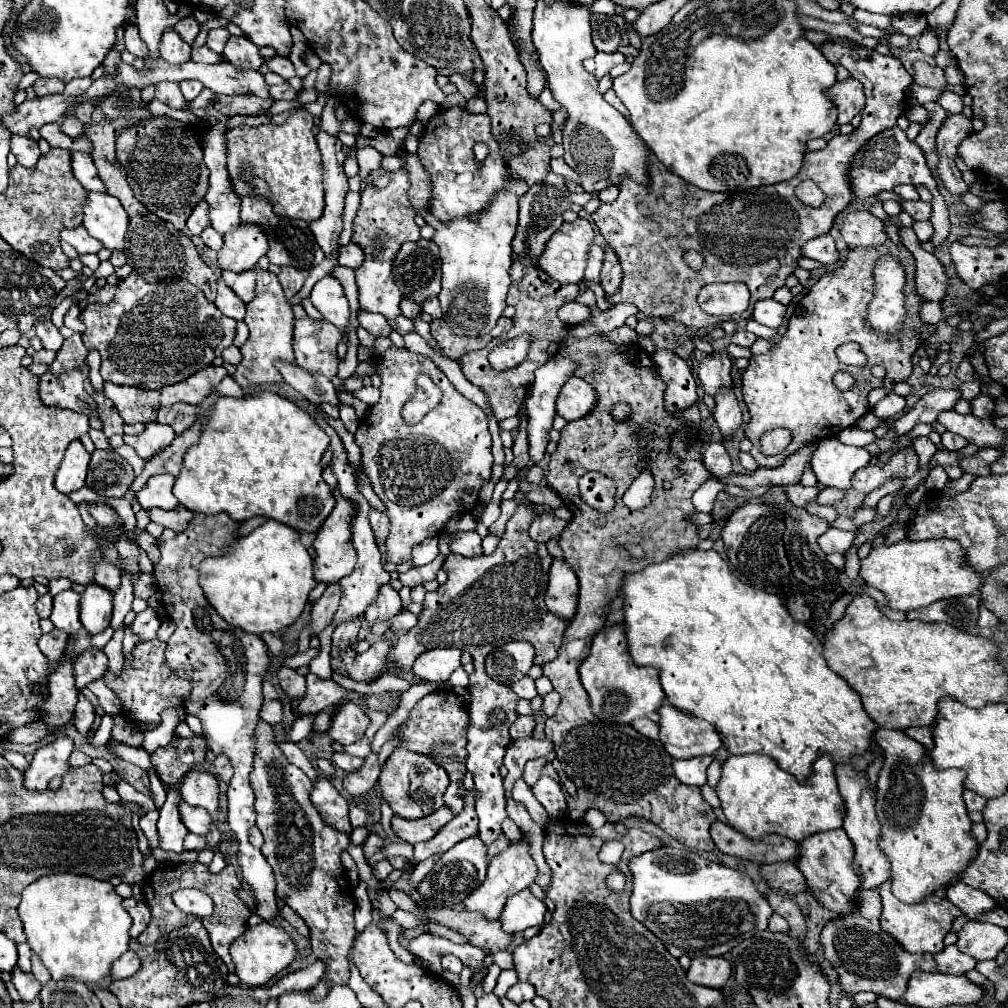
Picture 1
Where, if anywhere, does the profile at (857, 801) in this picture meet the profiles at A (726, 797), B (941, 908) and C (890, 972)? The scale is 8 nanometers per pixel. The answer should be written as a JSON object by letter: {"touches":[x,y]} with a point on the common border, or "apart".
{"A":{"touches":[840,795]},"B":{"touches":[882,883]},"C":{"touches":[869,888]}}

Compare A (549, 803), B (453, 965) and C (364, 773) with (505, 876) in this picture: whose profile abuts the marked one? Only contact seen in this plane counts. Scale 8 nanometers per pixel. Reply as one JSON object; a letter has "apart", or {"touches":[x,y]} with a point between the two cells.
{"A":"apart","B":"apart","C":"apart"}

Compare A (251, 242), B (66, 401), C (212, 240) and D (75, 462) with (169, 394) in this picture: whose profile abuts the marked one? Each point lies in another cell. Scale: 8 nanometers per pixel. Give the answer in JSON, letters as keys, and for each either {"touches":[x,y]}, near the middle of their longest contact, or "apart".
{"A":"apart","B":"apart","C":"apart","D":"apart"}

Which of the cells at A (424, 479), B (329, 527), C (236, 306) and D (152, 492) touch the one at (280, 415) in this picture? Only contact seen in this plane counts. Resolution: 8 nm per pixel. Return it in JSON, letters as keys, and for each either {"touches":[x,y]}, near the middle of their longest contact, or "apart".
{"A":"apart","B":{"touches":[330,512]},"C":"apart","D":{"touches":[173,493]}}

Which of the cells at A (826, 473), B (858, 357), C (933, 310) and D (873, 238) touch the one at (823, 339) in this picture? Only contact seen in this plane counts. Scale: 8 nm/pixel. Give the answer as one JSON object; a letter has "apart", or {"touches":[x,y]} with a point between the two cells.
{"A":{"touches":[827,437]},"B":{"touches":[860,349]},"C":{"touches":[921,319]},"D":{"touches":[868,248]}}

